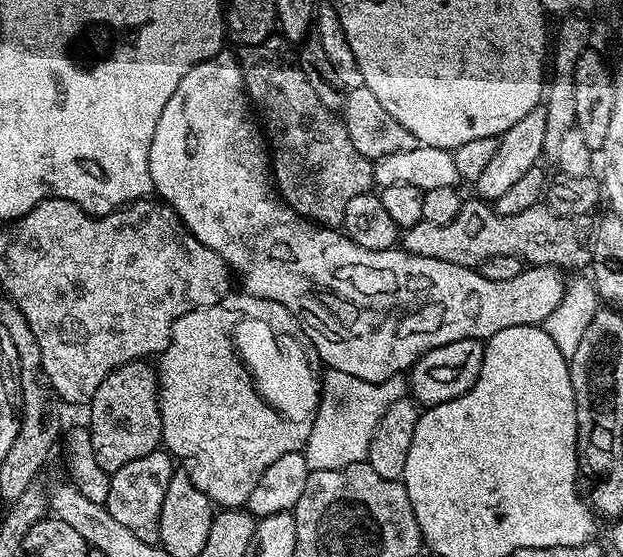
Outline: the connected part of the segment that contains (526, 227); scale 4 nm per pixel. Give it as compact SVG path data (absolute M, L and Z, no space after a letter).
M463 200L460 213L450 223L437 225L422 220L416 227L405 230L400 237L401 248L412 255L471 267L481 266L492 255L516 255L527 266L552 265L563 271L591 264L591 250L582 246L571 218L556 215L542 203L520 211L520 215L500 215L487 202L473 200Z

